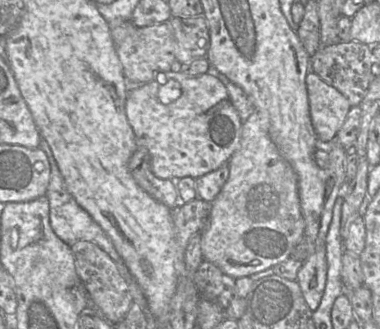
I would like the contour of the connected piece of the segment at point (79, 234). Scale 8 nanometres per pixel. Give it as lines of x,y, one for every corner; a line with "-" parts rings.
42,141
39,148
46,153
51,167
51,178
45,196
49,201
49,221
53,232
59,239
61,239
69,246
80,240
88,241
98,245
117,264
119,273
128,282
129,289
133,298
133,303
138,304
138,306
143,310
147,310
147,301
141,288
139,287
133,276
130,274
120,255
117,253
111,239
103,231
99,224
97,224
93,220
88,212
78,205
76,200
67,191
63,177
47,143

